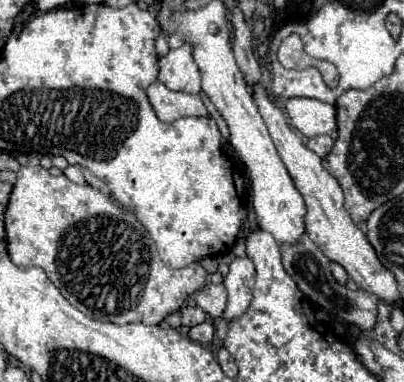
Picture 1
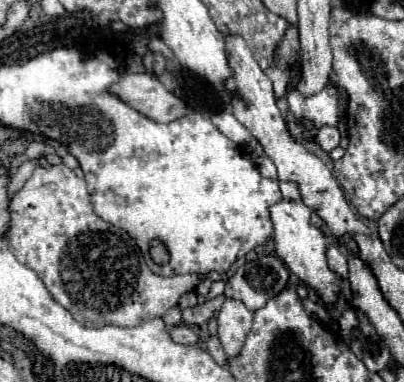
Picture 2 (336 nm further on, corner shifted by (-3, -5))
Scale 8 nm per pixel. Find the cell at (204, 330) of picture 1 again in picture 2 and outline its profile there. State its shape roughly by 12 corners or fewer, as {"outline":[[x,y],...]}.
{"outline":[[191,327],[171,329],[175,343],[195,345],[199,337]]}

